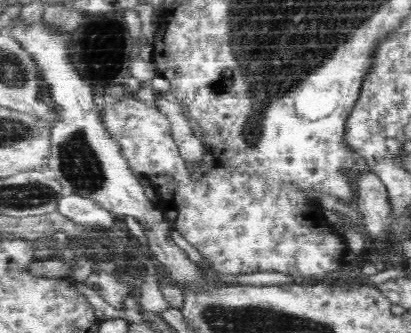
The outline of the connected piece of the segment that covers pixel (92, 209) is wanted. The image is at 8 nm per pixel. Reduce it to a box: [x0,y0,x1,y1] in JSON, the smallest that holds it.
[58,194,114,228]

